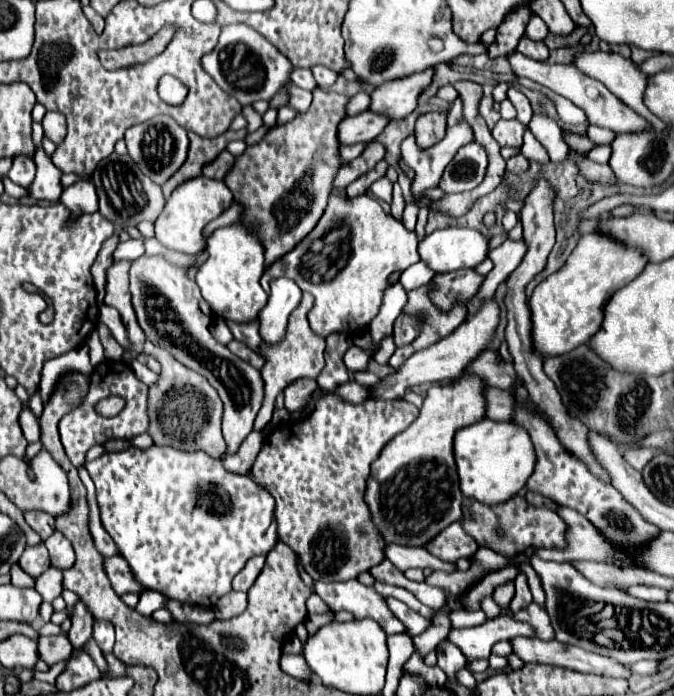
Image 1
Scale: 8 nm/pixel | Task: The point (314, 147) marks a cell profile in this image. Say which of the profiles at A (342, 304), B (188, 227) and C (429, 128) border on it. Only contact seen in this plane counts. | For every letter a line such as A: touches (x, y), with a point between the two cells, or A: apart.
A: touches (308, 234)
B: touches (229, 188)
C: apart

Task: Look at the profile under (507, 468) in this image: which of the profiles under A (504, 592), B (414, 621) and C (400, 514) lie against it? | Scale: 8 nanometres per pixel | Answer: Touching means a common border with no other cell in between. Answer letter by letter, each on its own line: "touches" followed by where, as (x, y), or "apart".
A: apart
B: apart
C: touches (453, 457)

